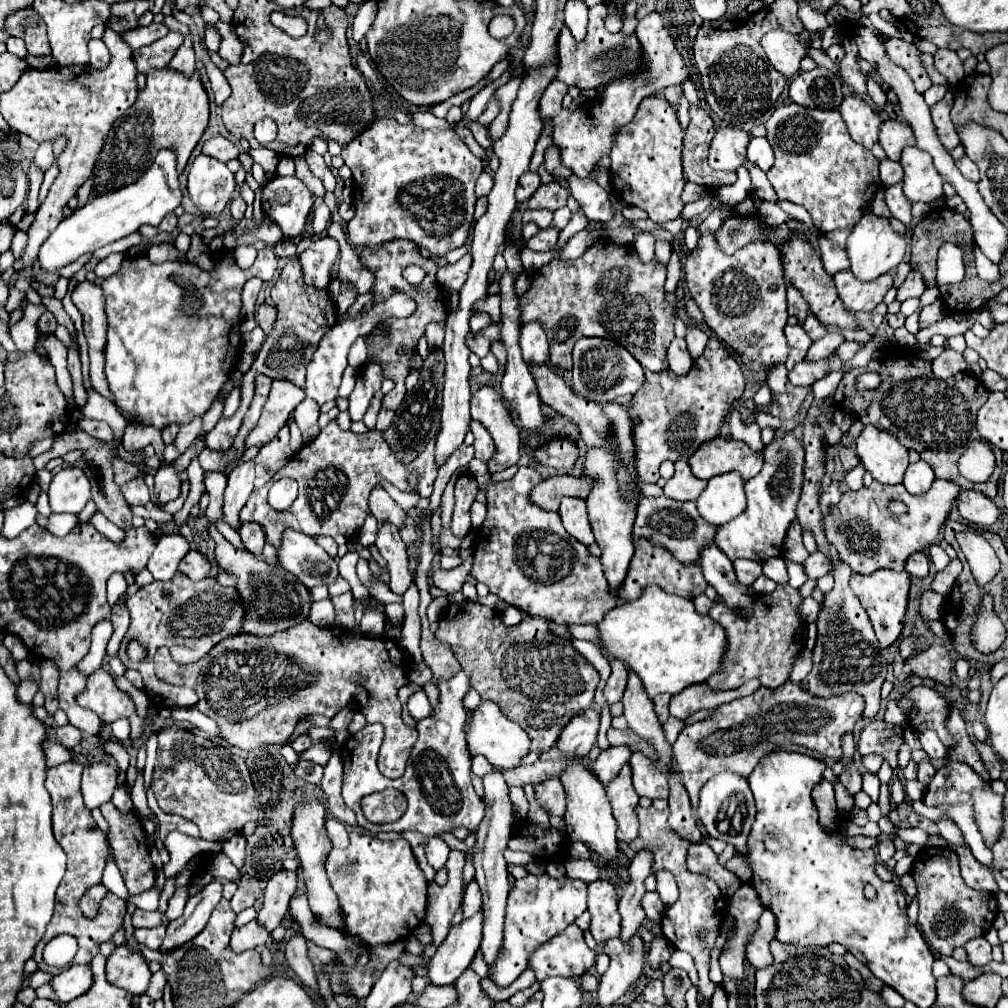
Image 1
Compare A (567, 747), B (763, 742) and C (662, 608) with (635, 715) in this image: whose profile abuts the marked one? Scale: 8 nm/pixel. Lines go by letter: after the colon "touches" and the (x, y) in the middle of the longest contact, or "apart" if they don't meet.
A: apart
B: touches (672, 756)
C: touches (642, 684)

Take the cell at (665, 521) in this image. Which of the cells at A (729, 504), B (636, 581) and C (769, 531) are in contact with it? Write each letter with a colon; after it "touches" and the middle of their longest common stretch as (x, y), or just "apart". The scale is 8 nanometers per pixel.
A: touches (702, 516)
B: touches (667, 550)
C: touches (714, 534)

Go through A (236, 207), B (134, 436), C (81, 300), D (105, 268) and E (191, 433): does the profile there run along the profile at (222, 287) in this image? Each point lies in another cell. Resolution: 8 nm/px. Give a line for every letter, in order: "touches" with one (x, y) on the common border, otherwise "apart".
A: apart
B: touches (147, 425)
C: touches (106, 344)
D: touches (117, 269)
E: touches (191, 421)

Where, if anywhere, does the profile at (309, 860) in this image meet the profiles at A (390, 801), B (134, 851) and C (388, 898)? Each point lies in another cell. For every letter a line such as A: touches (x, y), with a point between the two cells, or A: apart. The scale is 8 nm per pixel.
A: apart
B: apart
C: touches (334, 890)

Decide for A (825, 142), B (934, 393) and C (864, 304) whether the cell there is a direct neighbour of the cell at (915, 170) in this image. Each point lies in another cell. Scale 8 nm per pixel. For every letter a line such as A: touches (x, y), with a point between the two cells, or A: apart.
A: apart
B: apart
C: apart

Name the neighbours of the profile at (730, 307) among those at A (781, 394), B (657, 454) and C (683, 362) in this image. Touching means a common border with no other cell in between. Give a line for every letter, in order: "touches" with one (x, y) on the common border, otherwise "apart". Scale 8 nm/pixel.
A: touches (774, 366)
B: touches (725, 344)
C: apart

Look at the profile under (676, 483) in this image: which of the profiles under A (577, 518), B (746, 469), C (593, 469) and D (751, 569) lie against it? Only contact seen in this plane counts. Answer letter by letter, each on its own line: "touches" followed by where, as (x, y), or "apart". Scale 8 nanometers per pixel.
A: apart
B: touches (693, 473)
C: apart
D: apart

